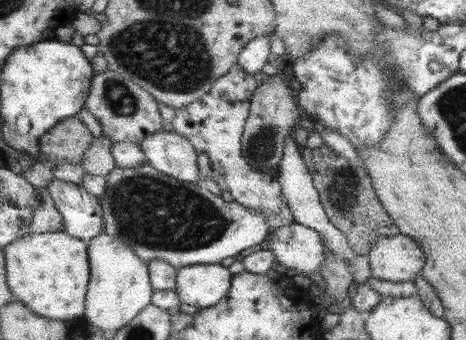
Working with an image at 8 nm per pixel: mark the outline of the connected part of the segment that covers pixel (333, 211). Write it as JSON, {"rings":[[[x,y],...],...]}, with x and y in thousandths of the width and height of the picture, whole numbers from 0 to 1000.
{"rings":[[[702,421],[674,438],[655,432],[648,456],[672,515],[676,550],[687,568],[689,597],[706,644],[740,685],[753,729],[766,747],[792,750],[815,694],[848,694],[863,685],[822,594],[813,588],[800,521],[792,515],[788,494],[749,476]]]}

